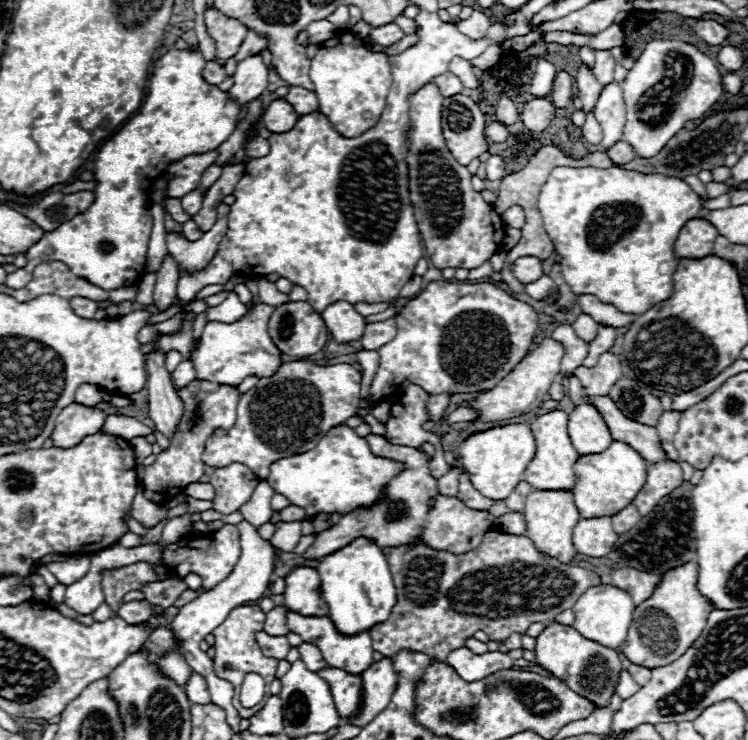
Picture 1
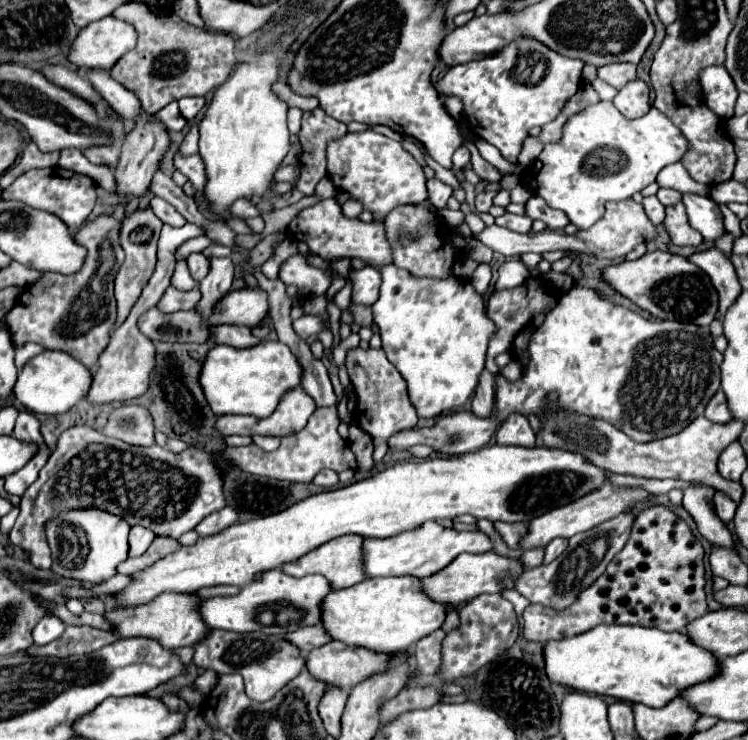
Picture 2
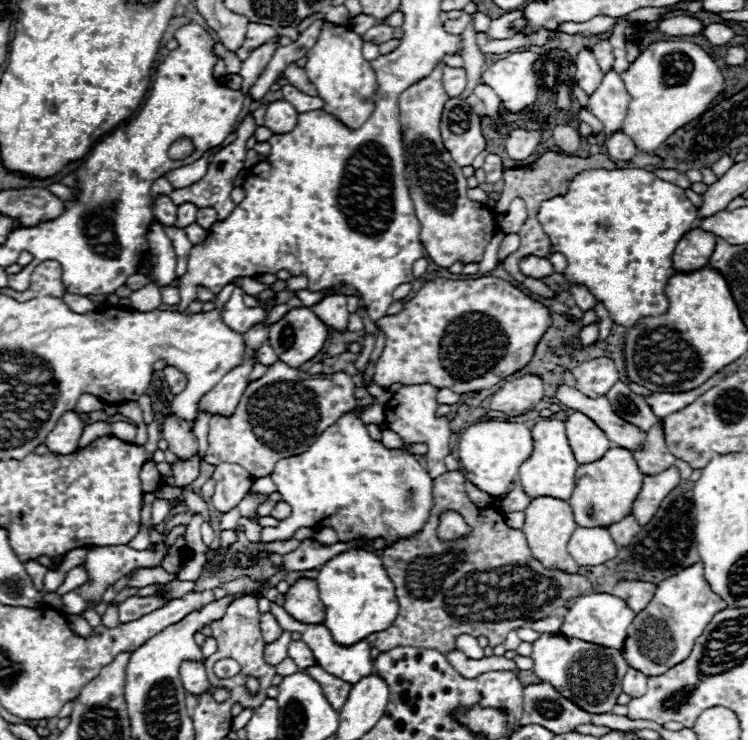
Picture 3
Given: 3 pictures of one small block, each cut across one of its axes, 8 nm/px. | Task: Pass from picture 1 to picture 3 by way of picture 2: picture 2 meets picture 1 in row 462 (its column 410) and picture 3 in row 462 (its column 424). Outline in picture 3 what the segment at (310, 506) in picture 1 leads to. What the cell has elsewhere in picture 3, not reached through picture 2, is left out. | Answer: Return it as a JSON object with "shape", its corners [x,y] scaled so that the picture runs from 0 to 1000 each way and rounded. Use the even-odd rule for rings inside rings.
{"shape":[[[476,554],[449,568],[449,573],[441,576],[406,614],[374,622],[366,630],[361,643],[369,651],[369,659],[377,668],[377,676],[388,681],[390,695],[380,700],[372,714],[353,714],[348,719],[350,732],[385,730],[393,724],[398,714],[441,712],[452,719],[457,732],[465,732],[473,727],[484,727],[484,730],[513,727],[516,738],[521,741],[537,727],[556,724],[572,705],[575,689],[580,684],[578,643],[561,630],[561,624],[551,614],[540,608],[521,608],[511,597],[497,595],[489,581],[489,573],[476,559]]]}

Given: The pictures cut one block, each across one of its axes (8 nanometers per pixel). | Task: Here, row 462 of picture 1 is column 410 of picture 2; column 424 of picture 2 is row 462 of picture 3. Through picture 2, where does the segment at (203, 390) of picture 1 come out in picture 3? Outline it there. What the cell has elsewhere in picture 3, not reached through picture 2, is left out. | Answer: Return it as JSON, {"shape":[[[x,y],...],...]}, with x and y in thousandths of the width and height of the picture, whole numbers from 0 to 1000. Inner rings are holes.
{"shape":[[[259,616],[251,624],[235,624],[230,627],[230,641],[233,646],[219,646],[217,643],[217,654],[230,654],[230,657],[251,657],[254,651],[259,651],[267,641],[267,619]]]}

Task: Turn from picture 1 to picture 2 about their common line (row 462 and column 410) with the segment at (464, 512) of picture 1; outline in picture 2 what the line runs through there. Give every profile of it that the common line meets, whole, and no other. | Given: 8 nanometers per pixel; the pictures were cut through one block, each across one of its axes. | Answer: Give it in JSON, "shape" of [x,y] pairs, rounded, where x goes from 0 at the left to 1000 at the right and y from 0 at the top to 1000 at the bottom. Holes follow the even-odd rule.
{"shape":[[[476,470],[465,478],[463,497],[468,505],[468,516],[473,522],[473,530],[476,530],[473,568],[487,584],[492,584],[497,589],[497,595],[500,595],[500,624],[508,624],[513,619],[513,614],[519,611],[519,592],[532,581],[553,578],[559,570],[556,554],[551,551],[551,543],[545,541],[543,514],[519,489],[513,473]]]}

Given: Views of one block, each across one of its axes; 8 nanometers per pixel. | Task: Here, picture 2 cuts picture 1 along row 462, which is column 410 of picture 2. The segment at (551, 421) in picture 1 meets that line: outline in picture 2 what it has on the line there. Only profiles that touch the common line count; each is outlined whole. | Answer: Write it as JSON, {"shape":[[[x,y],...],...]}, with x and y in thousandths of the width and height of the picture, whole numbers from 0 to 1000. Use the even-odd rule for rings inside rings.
{"shape":[[[570,705],[561,714],[553,714],[548,719],[535,719],[532,724],[521,724],[521,727],[511,727],[511,730],[508,727],[487,730],[487,741],[489,741],[489,751],[487,751],[489,773],[497,781],[503,781],[503,778],[543,778],[543,776],[570,781],[570,778],[578,778],[578,776],[588,773],[591,768],[596,768],[612,749],[655,746],[660,741],[660,735],[642,716],[612,719],[607,714],[591,714],[583,705]]]}

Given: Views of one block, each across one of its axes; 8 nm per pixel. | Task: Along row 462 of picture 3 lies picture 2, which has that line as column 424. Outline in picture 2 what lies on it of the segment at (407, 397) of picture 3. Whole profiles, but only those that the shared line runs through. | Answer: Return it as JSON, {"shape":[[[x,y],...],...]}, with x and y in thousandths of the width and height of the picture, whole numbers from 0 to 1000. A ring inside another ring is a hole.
{"shape":[[[765,389],[757,395],[746,414],[735,419],[727,435],[714,446],[709,457],[709,492],[701,508],[690,516],[679,516],[674,508],[666,508],[666,532],[663,549],[666,562],[639,565],[631,557],[604,557],[604,562],[588,562],[580,576],[570,576],[561,581],[540,581],[529,584],[519,595],[521,611],[537,611],[556,600],[570,600],[588,614],[623,614],[642,608],[652,600],[660,589],[663,576],[676,568],[684,557],[695,559],[727,559],[730,549],[749,549],[759,557],[783,557],[786,562],[802,562],[813,570],[824,573],[837,589],[848,597],[872,597],[914,581],[925,568],[941,559],[947,541],[963,527],[963,492],[965,478],[952,465],[952,451],[947,443],[904,435],[904,432],[885,432],[873,430],[862,420],[848,422],[832,414],[816,411],[805,405],[789,389]],[[746,530],[746,543],[733,543],[730,532]]]}

